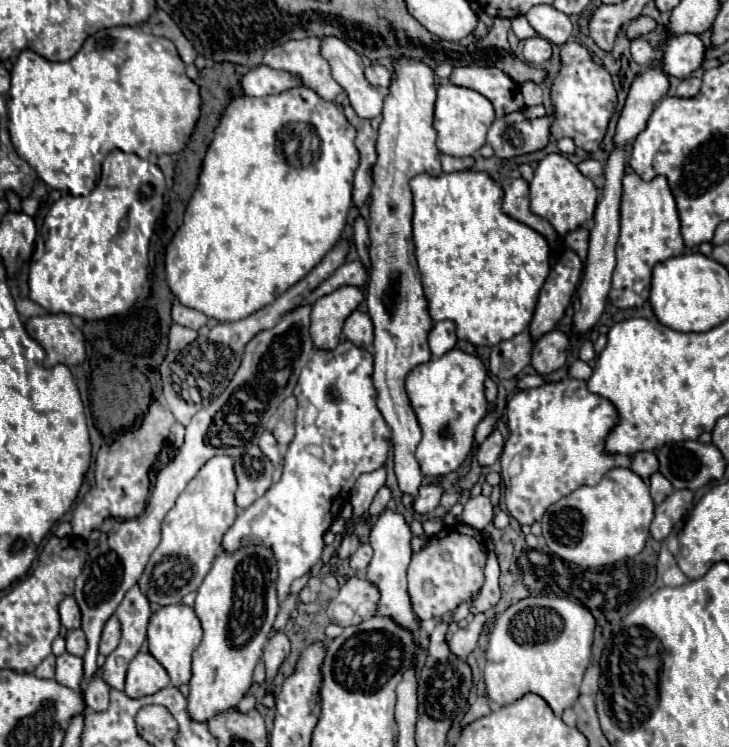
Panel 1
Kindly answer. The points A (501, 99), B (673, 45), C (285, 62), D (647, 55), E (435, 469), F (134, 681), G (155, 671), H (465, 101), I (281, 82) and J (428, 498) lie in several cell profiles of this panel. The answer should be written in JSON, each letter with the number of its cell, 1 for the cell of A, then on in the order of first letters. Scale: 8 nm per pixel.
{"A":1,"B":2,"C":3,"D":4,"E":5,"F":6,"G":6,"H":7,"I":8,"J":9}

